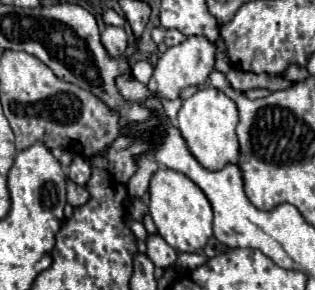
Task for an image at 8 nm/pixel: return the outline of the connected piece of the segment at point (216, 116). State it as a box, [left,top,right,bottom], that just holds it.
[178,87,238,171]

